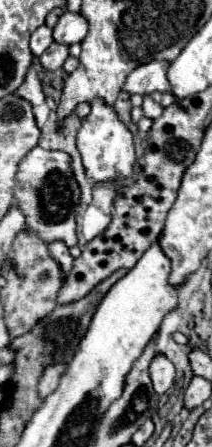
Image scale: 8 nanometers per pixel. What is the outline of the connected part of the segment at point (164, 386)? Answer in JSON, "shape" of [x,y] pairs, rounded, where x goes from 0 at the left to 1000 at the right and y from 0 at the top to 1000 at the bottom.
{"shape":[[[736,794],[708,812],[708,843],[717,843],[717,857],[726,857],[726,875],[745,884],[764,884],[821,857],[821,843],[830,843],[821,817],[774,794]]]}

